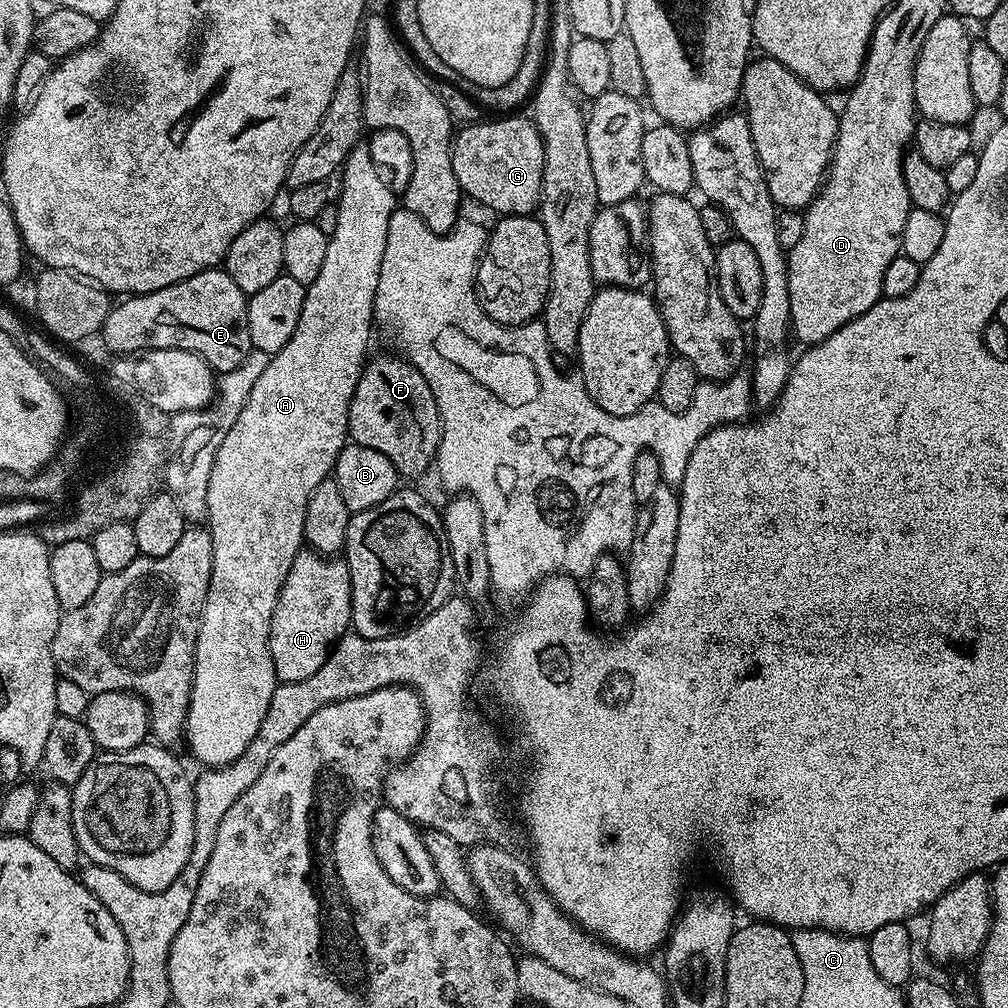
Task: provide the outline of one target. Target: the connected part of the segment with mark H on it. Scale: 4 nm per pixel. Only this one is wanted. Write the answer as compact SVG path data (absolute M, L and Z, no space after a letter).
M301 550L294 558L294 566L290 566L290 574L286 574L286 582L278 594L278 602L270 618L268 645L277 681L293 684L318 674L322 662L326 662L330 649L341 636L349 631L351 622L352 587L347 563L343 559L333 558L328 554Z

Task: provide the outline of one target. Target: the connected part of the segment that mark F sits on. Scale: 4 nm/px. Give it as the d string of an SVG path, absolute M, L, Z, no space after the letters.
M373 355L371 359L364 365L364 373L360 375L358 386L354 390L354 398L350 402L350 410L348 411L348 435L351 443L361 444L362 446L370 446L374 450L378 450L382 454L386 454L386 458L390 458L390 462L394 462L397 473L401 477L416 476L419 472L424 472L433 467L436 451L440 445L440 411L434 402L434 394L430 390L430 386L426 382L426 378L422 378L422 374L415 368L414 365L408 363L407 359L396 356L376 356Z

